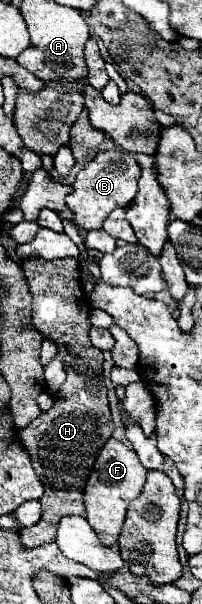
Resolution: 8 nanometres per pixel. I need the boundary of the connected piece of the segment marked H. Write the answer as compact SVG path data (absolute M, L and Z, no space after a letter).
M29 258L23 262L23 272L29 284L29 292L33 294L33 326L43 334L43 338L49 338L57 344L59 356L65 362L67 370L67 380L61 386L61 390L55 394L55 404L49 412L43 412L31 426L19 430L19 438L23 446L27 448L33 468L39 476L39 480L45 486L45 494L41 496L41 520L31 526L31 528L21 528L19 536L25 548L35 548L47 542L55 540L55 530L57 524L63 516L67 514L79 514L85 516L85 506L83 506L83 488L87 484L91 466L97 458L97 452L103 448L103 444L111 438L113 434L113 418L109 412L109 402L107 402L107 388L103 382L101 374L101 364L103 364L103 352L89 342L89 308L85 302L85 292L81 288L81 278L79 278L79 262L75 258L63 258L63 260L43 260L43 258Z

